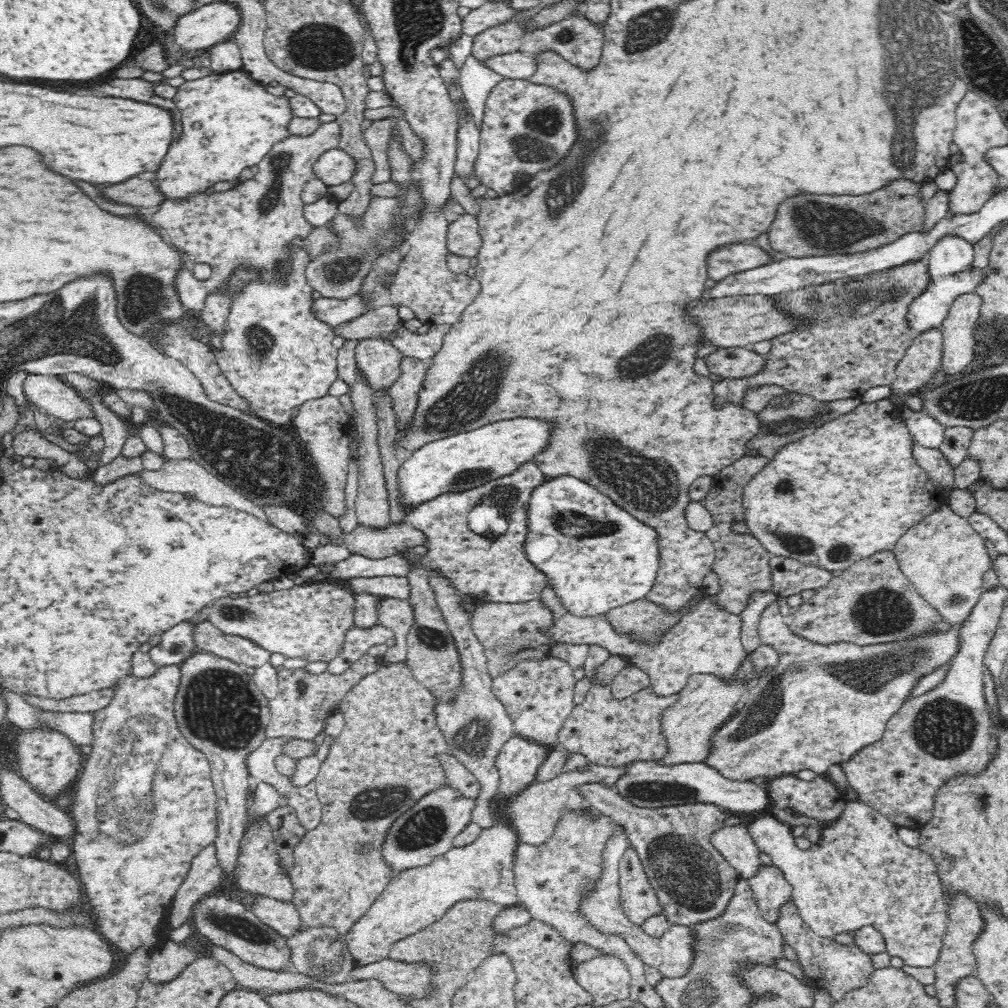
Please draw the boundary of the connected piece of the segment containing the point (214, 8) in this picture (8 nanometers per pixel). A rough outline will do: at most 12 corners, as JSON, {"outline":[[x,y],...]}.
{"outline":[[222,1],[184,14],[172,32],[193,54],[232,39],[238,7]]}

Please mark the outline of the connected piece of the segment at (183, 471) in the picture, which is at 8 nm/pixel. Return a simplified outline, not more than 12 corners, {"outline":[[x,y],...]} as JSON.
{"outline":[[167,459],[136,474],[161,492],[191,494],[206,506],[248,512],[261,507],[194,459]]}

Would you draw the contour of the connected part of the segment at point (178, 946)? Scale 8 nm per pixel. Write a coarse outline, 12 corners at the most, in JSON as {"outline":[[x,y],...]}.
{"outline":[[168,939],[152,951],[147,980],[172,982],[196,960],[184,943]]}

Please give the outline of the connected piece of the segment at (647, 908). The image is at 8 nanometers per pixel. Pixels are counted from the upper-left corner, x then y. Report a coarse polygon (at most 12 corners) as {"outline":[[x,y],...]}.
{"outline":[[635,848],[620,859],[618,905],[634,925],[664,914]]}

